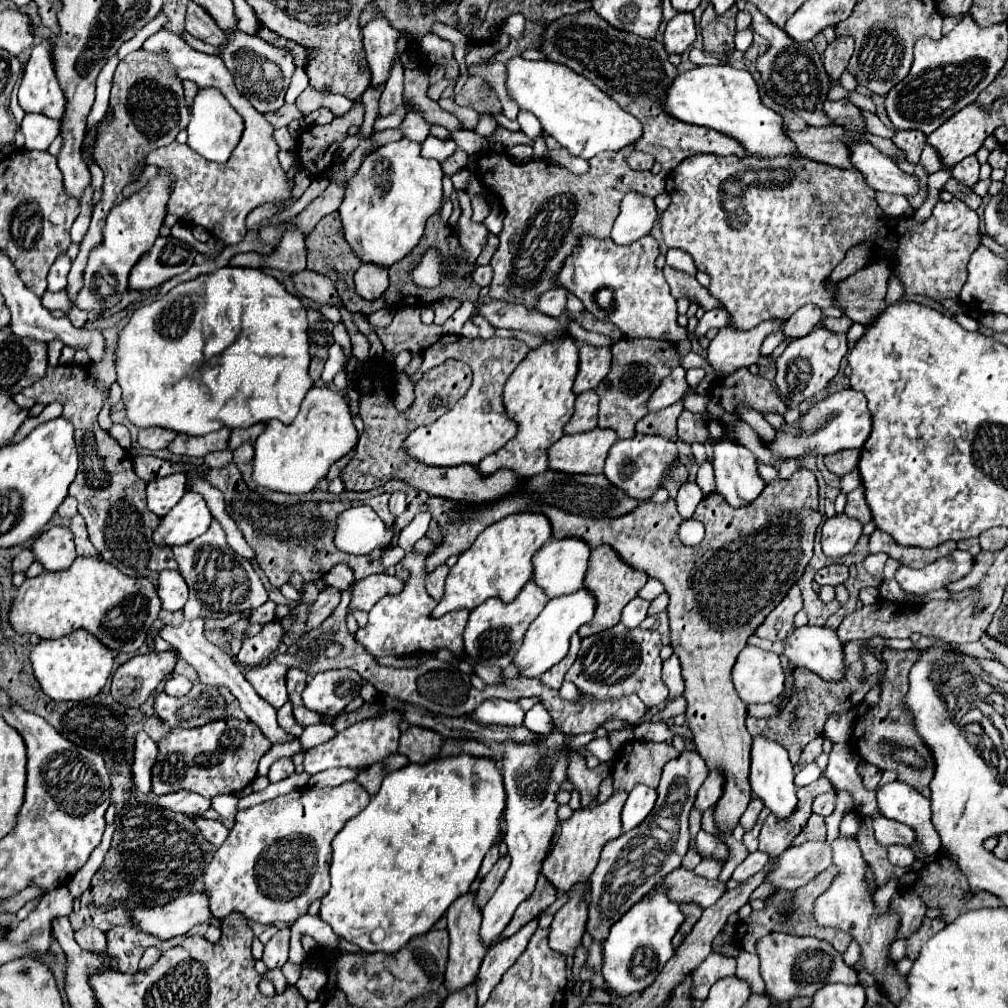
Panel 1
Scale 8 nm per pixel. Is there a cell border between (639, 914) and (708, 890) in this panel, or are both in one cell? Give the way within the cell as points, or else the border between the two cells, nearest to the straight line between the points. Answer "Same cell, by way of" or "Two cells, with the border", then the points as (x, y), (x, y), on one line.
Two cells, with the border (659, 890), (665, 891), (666, 895), (670, 898), (670, 901), (679, 904)

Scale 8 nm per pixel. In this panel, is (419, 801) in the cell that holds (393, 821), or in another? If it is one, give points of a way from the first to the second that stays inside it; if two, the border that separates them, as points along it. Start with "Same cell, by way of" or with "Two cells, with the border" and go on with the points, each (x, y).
Same cell, by way of (406, 814)

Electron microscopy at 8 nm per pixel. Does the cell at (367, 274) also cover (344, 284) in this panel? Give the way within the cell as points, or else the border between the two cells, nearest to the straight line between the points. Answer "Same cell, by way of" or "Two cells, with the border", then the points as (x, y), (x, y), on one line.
Two cells, with the border (364, 263), (360, 265), (360, 268), (356, 271), (356, 274), (353, 278), (356, 293), (358, 293), (358, 295), (361, 298), (367, 300), (379, 299)

